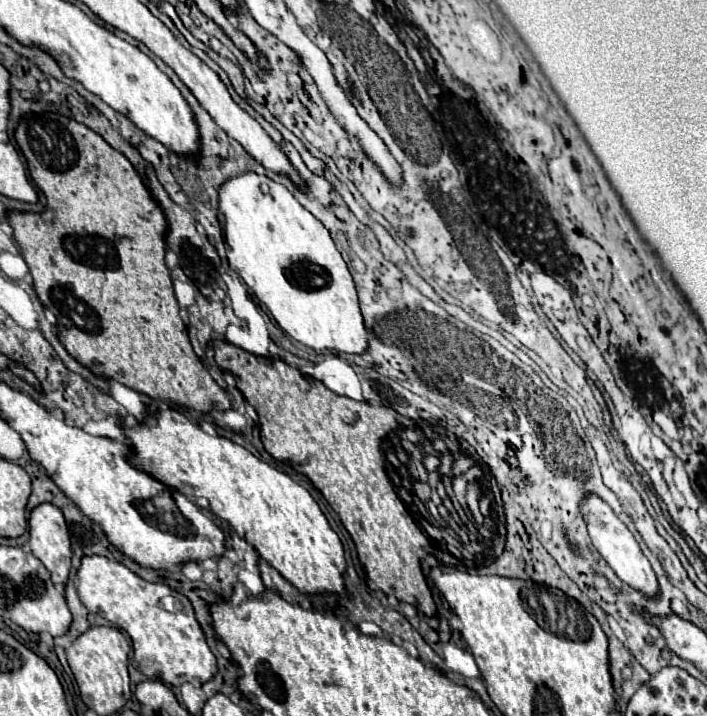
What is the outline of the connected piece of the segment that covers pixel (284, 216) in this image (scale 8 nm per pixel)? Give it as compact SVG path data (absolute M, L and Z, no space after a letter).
M244 172L232 178L226 178L218 188L218 212L222 218L222 230L226 240L226 254L230 268L248 284L256 298L266 304L278 326L290 338L298 340L304 346L320 350L338 350L362 354L368 346L366 328L362 324L362 314L358 308L358 296L348 272L346 262L330 238L330 232L322 222L312 216L284 184L260 176L256 172Z

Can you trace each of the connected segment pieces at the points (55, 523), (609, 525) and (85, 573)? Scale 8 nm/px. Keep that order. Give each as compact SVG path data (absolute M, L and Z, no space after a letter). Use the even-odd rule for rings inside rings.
M40 504L30 512L30 550L48 568L54 584L64 584L70 572L72 544L60 508Z
M584 492L584 496L580 498L580 512L582 512L582 518L588 526L588 534L592 538L594 548L610 564L610 568L616 572L616 576L620 580L624 580L626 584L630 584L632 588L644 592L650 598L658 596L658 582L656 582L656 576L654 576L654 570L652 570L648 558L642 554L632 532L622 524L622 520L614 514L614 510L598 494Z
M84 556L78 570L76 590L90 612L96 612L98 616L128 632L134 646L134 660L138 662L140 672L150 680L160 680L172 686L180 686L184 682L204 684L218 672L216 658L206 644L204 632L194 616L192 602L186 596L174 592L170 586L146 582L132 574L124 564L108 560L106 556ZM166 594L180 598L184 610L178 614L162 610L158 602Z

